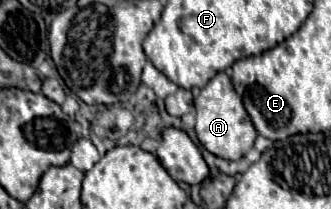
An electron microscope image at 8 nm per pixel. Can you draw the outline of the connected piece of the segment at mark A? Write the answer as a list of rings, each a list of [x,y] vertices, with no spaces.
[[[219,72],[209,80],[205,88],[201,88],[201,94],[195,98],[195,110],[197,110],[197,124],[195,132],[205,150],[219,158],[227,160],[239,160],[243,158],[255,144],[257,130],[253,128],[253,122],[249,120],[249,114],[245,112],[245,106],[241,104],[241,98],[233,90],[231,78],[225,72]]]

